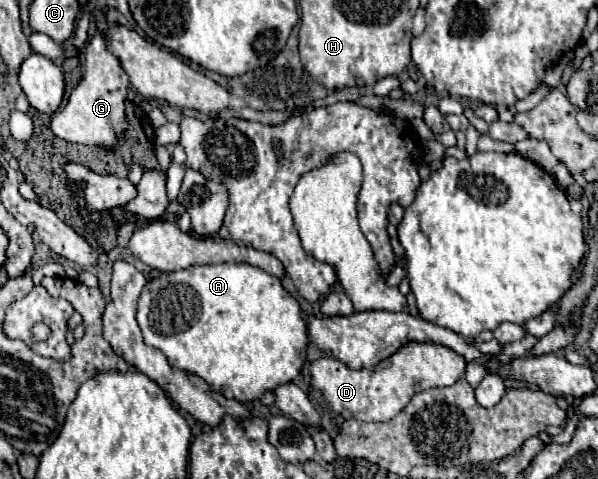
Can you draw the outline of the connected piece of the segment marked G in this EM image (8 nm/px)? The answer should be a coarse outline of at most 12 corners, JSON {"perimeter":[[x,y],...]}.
{"perimeter":[[102,34],[50,128],[114,150],[128,130],[130,82]]}

